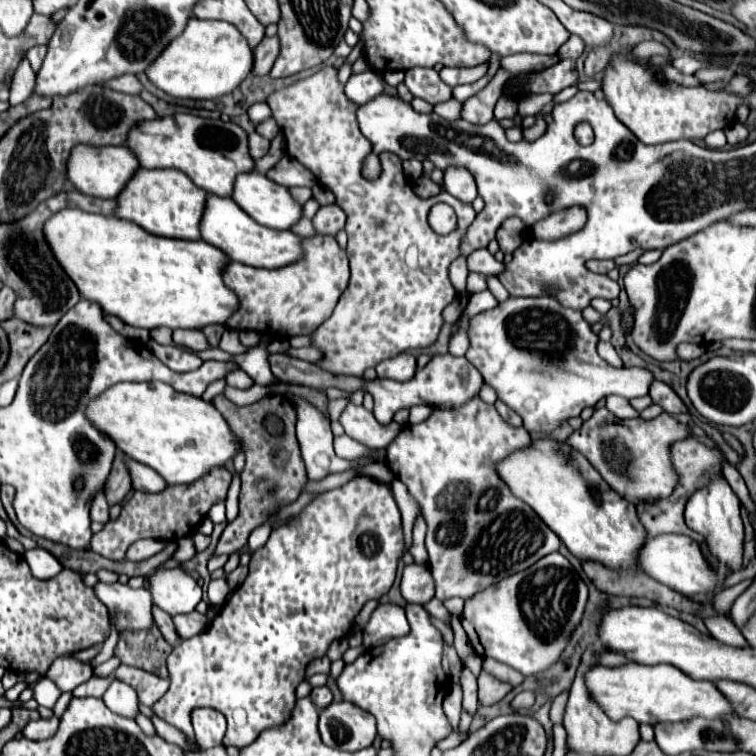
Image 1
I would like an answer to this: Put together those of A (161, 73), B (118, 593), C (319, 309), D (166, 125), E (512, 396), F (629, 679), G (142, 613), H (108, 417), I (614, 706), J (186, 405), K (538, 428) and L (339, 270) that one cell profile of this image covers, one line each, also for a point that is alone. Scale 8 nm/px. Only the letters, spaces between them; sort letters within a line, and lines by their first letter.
A
B G
C L
D
E K
F I
H J

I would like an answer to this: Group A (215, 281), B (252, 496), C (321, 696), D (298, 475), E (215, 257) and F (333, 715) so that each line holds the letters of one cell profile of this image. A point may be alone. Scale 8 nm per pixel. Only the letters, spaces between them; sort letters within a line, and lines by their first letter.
A E
B D
C
F

